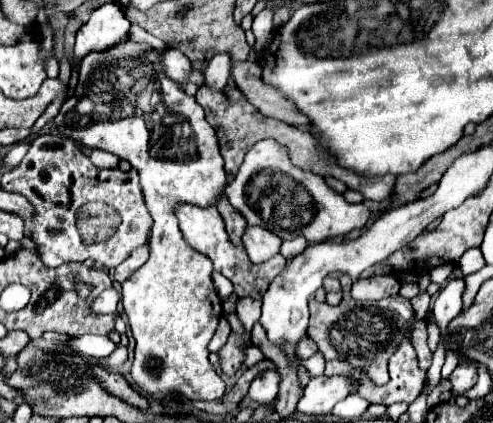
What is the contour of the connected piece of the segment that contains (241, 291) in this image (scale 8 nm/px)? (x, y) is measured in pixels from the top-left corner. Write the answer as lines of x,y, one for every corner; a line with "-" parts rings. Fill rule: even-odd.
175,204
175,216
179,220
179,228
181,228
181,234
185,238
185,242
209,256
215,264
215,270
221,272
225,278
229,278
235,286
235,294
237,296
253,296
257,300
263,298
263,294
267,292
267,286
271,284
271,280
285,268
285,258
281,254
277,254
275,258
263,262
263,264
253,264
249,258
247,258
247,252
243,248
235,248
231,242
229,242
229,236
225,232
225,224
223,224
223,218
221,214
217,212
215,206
209,206
209,208
199,208
199,206
193,206
193,204

